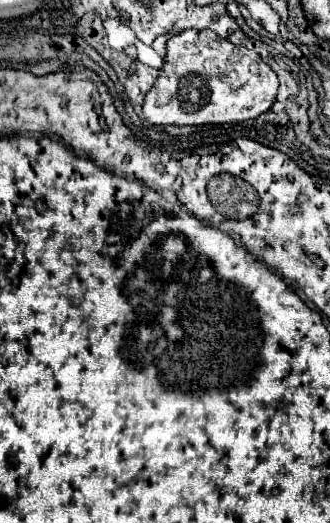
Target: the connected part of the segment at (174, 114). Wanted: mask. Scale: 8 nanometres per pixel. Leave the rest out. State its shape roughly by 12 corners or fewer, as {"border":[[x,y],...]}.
{"border":[[214,31],[168,45],[154,125],[254,119],[278,75]]}

